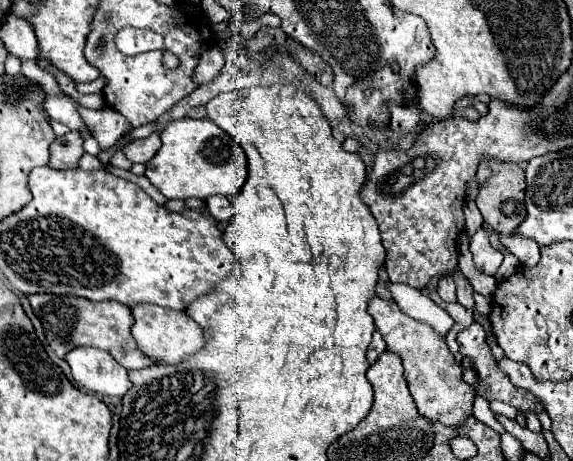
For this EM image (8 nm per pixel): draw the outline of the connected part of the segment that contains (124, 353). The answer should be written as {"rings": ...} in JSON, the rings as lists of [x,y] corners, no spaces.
{"rings":[[[32,294],[28,296],[28,300],[32,304],[34,314],[42,320],[44,334],[58,358],[64,358],[76,346],[96,346],[110,352],[126,370],[138,370],[154,364],[150,362],[150,358],[146,358],[146,354],[138,350],[138,344],[130,334],[134,316],[128,306],[122,306],[114,300],[90,302],[86,298],[56,294]]]}

